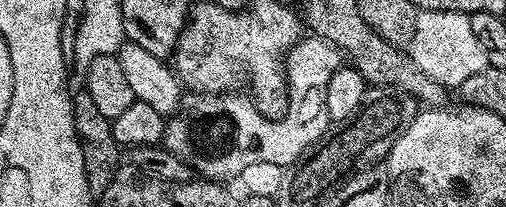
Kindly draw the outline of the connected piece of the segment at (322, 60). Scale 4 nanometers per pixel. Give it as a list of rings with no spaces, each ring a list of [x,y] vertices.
[[[303,37],[302,41],[297,42],[286,53],[286,84],[290,88],[290,107],[280,121],[268,120],[249,97],[237,98],[239,95],[234,92],[205,96],[190,92],[185,95],[182,105],[169,115],[164,145],[167,150],[171,150],[176,156],[189,162],[191,168],[206,180],[237,179],[239,174],[244,172],[244,168],[251,167],[252,164],[274,164],[283,168],[289,168],[292,165],[291,167],[293,167],[299,161],[297,158],[322,133],[325,135],[327,133],[326,126],[331,125],[326,107],[326,89],[328,80],[332,80],[332,72],[336,72],[343,62],[344,58],[338,47],[330,42],[326,42],[322,38]]]

